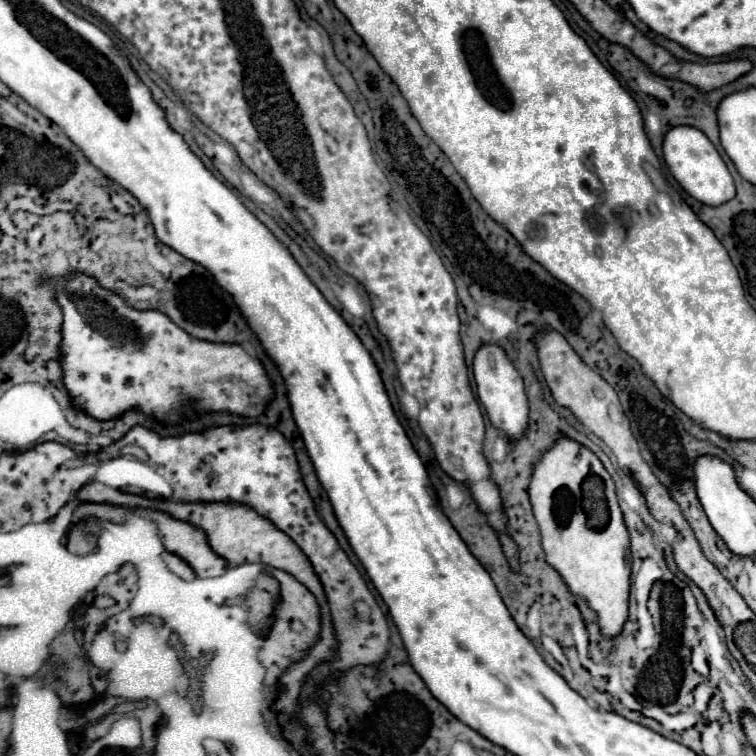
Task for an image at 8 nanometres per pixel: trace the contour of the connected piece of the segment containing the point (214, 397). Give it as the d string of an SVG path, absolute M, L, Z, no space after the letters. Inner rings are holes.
M77 274L73 278L59 278L55 280L55 284L57 284L57 302L63 308L63 318L65 318L63 320L63 342L61 342L63 382L67 390L71 392L71 396L75 396L75 404L79 404L79 408L83 408L85 412L91 412L91 416L95 416L97 420L111 420L111 416L119 416L119 412L127 412L127 408L139 408L141 412L155 416L155 420L159 420L161 424L169 424L169 420L181 420L181 416L189 416L191 410L199 414L211 412L211 410L229 410L239 416L259 416L265 410L265 404L271 400L273 396L271 380L265 376L265 370L259 364L259 360L255 356L249 356L243 348L239 348L239 344L207 344L205 340L195 340L187 336L187 332L183 332L177 324L173 324L171 318L165 316L163 312L159 310L139 312L127 306L125 300L121 300L117 294L101 288L95 278L85 276L85 274Z

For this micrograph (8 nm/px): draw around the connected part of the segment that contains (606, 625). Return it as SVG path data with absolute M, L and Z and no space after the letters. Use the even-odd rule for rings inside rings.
M559 436L555 446L547 450L535 464L529 484L529 496L549 566L553 566L561 574L571 594L581 596L589 604L589 608L597 612L601 634L605 638L619 636L629 608L631 550L629 532L625 528L609 472L591 450L575 440ZM591 474L599 476L605 484L605 500L609 506L609 522L605 530L591 530L587 526L587 514L581 508L581 482Z

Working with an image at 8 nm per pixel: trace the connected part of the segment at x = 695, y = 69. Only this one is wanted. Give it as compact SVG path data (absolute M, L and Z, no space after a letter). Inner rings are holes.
M731 60L731 62L709 62L709 64L693 64L691 70L683 70L683 82L699 88L701 92L711 92L721 88L739 76L751 70L749 60Z

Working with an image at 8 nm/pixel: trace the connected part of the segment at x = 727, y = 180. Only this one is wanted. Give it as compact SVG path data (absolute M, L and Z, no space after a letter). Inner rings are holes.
M677 126L671 128L663 142L663 158L669 166L673 178L681 184L681 188L695 200L707 206L721 206L735 198L735 182L727 170L727 164L711 144L711 140L693 126Z

